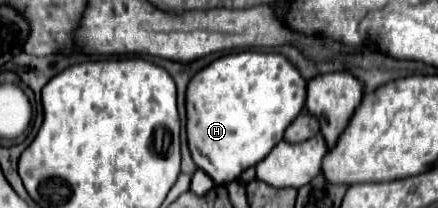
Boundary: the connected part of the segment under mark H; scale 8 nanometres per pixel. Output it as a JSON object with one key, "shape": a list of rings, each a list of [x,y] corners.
{"shape":[[[237,52],[217,58],[203,70],[199,70],[187,86],[187,140],[191,158],[197,168],[205,170],[215,184],[229,184],[241,176],[243,170],[255,166],[271,148],[281,142],[285,128],[297,118],[305,106],[307,82],[299,70],[279,54],[261,52]]]}

